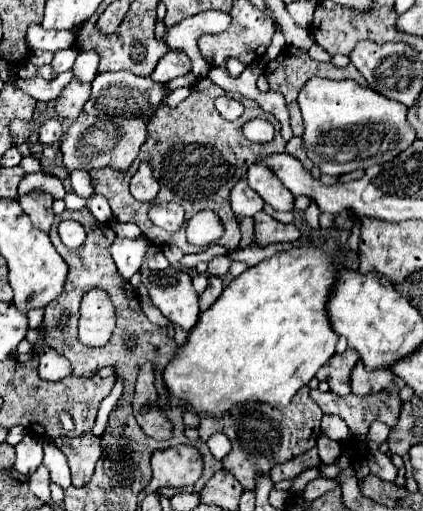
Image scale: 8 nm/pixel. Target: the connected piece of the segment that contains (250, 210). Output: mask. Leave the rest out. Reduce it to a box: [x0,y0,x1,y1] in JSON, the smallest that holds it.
[230,178,264,216]

